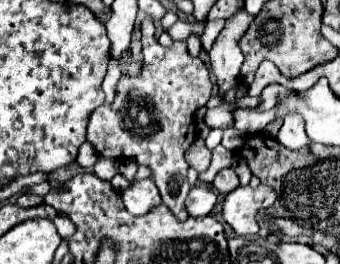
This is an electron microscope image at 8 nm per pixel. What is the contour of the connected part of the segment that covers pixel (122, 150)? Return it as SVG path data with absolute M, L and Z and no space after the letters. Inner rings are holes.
M151 17L141 21L141 33L141 73L137 77L121 73L113 103L103 103L91 115L87 141L95 147L99 157L133 159L137 165L147 165L151 169L151 179L159 187L163 203L177 215L177 219L185 221L189 217L185 211L185 197L191 191L185 151L197 137L195 111L207 105L213 83L205 63L199 57L189 55L185 41L175 41L169 49L159 45L153 35Z

